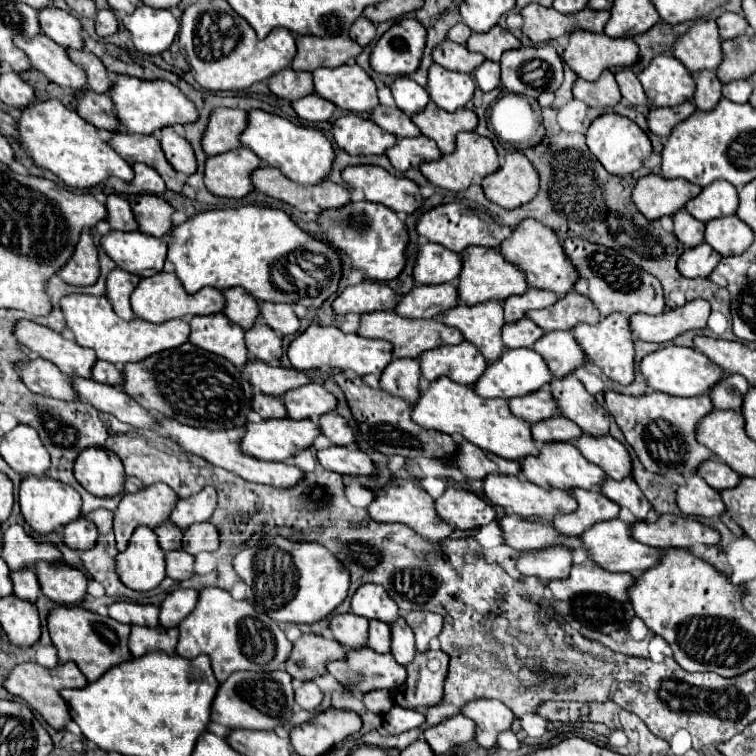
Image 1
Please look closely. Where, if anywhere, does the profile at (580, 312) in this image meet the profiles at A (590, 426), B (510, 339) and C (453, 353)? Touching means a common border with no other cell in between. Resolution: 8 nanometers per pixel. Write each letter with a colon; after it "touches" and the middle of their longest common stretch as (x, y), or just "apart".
A: apart
B: touches (536, 324)
C: apart

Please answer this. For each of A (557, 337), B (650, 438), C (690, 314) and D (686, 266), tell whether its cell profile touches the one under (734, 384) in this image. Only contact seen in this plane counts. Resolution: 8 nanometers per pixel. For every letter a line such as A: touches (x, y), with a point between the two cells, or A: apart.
A: apart
B: touches (711, 400)
C: apart
D: apart

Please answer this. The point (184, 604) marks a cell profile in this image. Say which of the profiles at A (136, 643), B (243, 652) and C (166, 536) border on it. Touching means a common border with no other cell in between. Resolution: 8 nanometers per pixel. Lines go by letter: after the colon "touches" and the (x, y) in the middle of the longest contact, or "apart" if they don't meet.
A: touches (167, 627)
B: touches (191, 609)
C: apart

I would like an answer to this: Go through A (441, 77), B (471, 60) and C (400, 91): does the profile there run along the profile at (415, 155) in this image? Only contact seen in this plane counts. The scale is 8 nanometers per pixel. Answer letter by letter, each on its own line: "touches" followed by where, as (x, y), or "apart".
A: apart
B: apart
C: apart

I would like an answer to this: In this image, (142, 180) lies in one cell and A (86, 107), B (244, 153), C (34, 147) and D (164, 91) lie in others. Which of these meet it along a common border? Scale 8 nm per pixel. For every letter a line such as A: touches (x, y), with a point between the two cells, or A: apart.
A: apart
B: apart
C: touches (121, 179)
D: apart

